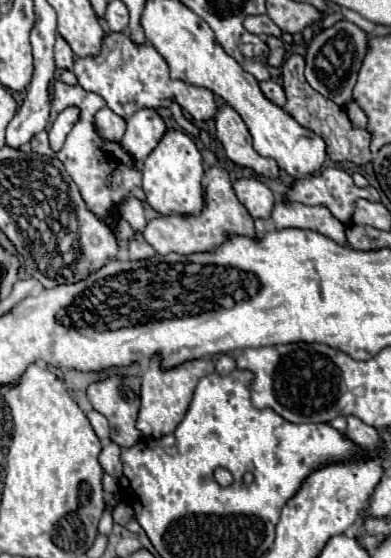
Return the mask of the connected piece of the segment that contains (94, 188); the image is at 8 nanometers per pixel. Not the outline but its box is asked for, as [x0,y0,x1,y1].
[30,81,146,225]

